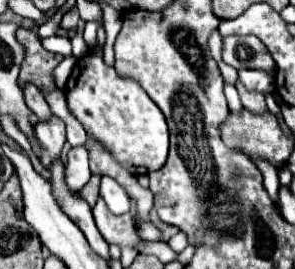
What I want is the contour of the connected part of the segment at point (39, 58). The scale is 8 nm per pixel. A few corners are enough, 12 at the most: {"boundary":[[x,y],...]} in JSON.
{"boundary":[[18,28],[26,46],[20,86],[54,90],[52,72],[62,56],[44,50],[32,30]]}

